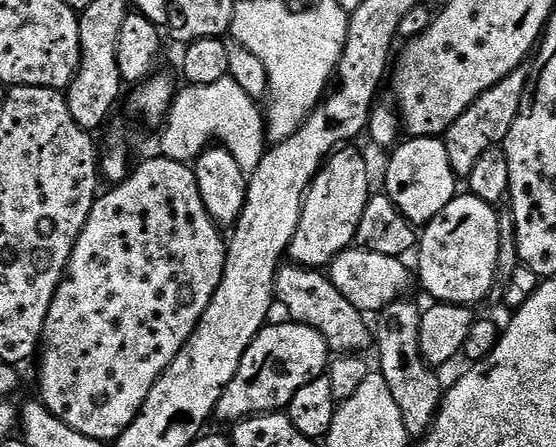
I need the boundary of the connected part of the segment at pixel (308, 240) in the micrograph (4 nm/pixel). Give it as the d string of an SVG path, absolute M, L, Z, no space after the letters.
M353 148L336 149L303 198L301 223L297 223L289 250L290 260L296 265L322 270L330 266L337 254L355 245L357 223L361 223L361 215L365 215L365 203L373 195L373 188L371 177L367 174L367 161Z

